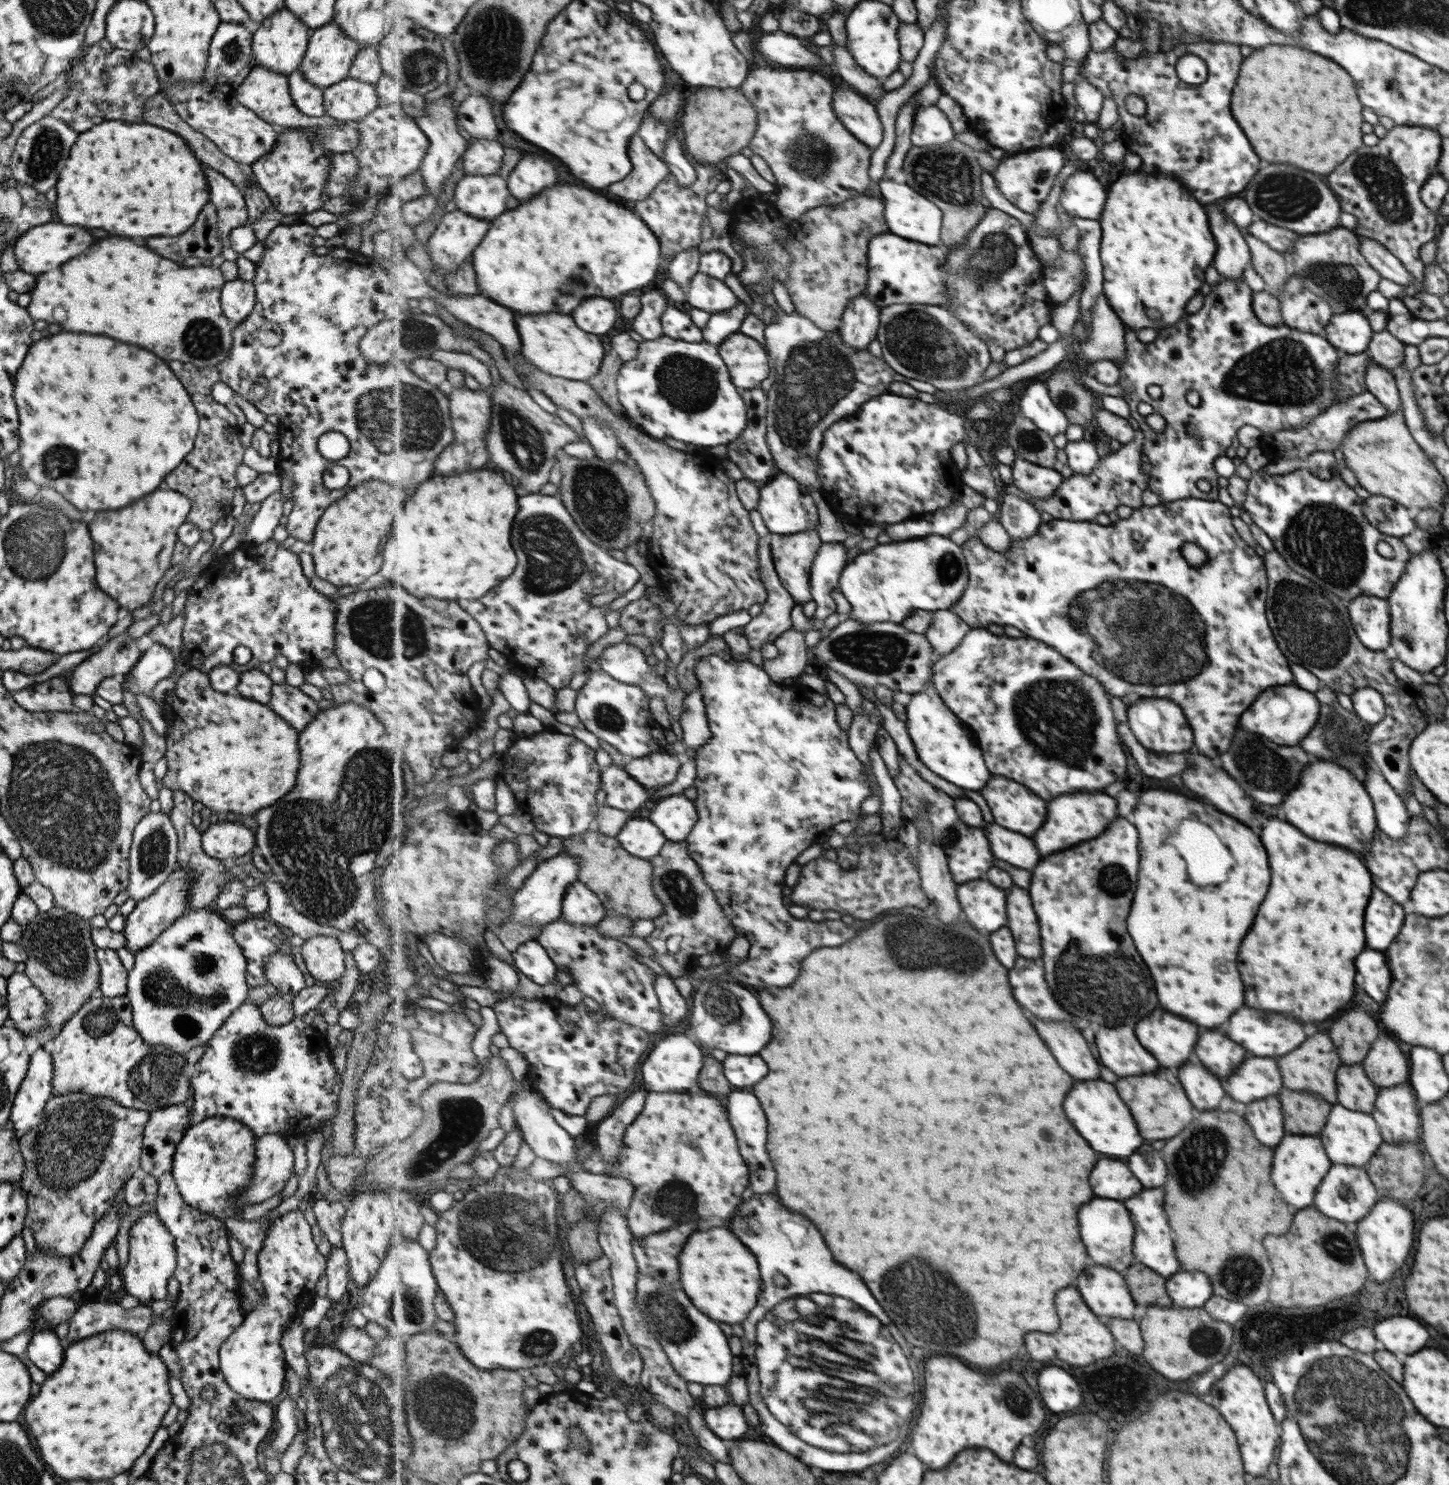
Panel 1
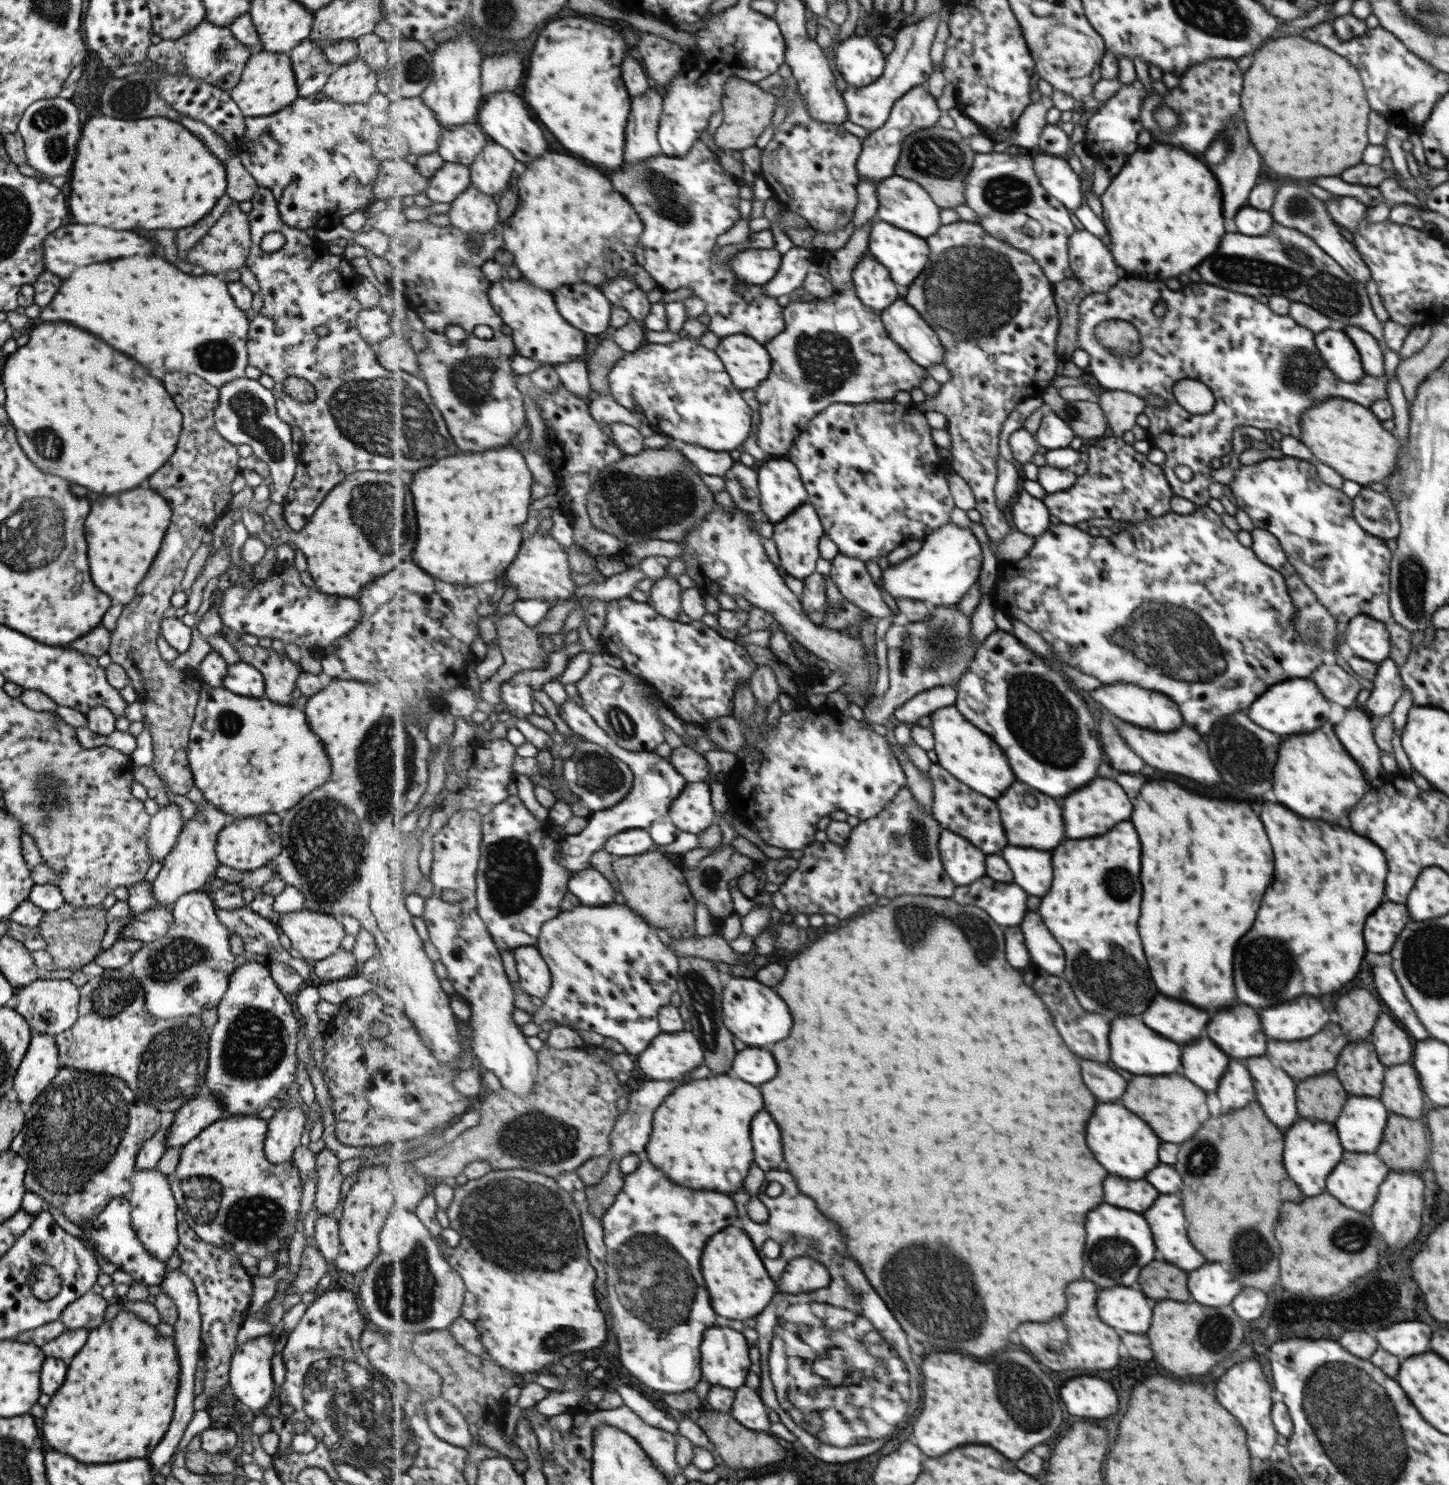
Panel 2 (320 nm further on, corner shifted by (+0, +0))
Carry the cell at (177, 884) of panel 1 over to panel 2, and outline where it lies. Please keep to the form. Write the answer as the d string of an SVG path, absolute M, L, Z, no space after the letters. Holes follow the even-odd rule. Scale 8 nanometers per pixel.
M206 801L197 805L197 814L191 816L185 822L185 826L182 826L171 852L161 862L161 870L159 870L155 879L149 883L156 900L156 905L151 909L170 908L177 897L199 890L205 880L209 879L211 874L213 875L213 871L219 866L214 846L217 832L224 828L224 822L225 814L213 808L213 806L209 806Z

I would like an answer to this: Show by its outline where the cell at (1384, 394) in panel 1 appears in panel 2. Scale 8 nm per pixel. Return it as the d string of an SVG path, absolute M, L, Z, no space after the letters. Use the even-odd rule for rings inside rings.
M1345 326L1342 330L1352 338L1356 350L1360 353L1360 361L1363 363L1365 375L1371 376L1371 378L1383 376L1381 350L1375 338L1355 326Z

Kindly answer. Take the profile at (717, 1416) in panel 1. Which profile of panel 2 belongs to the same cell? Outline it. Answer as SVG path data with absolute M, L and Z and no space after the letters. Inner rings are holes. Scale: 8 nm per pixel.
M745 1385L736 1391L731 1414L742 1425L753 1430L769 1432L772 1428L772 1422L769 1420L767 1408L764 1398L761 1398L760 1391Z

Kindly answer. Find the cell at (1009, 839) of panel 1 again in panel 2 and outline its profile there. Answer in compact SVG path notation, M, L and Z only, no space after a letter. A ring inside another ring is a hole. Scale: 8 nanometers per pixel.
M1015 848L1003 850L1003 856L1015 872L1015 882L1023 886L1033 896L1047 896L1053 886L1053 854L1035 848Z

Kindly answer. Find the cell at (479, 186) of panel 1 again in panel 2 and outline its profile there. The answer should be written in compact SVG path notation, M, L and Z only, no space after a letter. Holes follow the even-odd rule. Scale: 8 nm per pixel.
M489 138L484 152L470 165L470 169L472 184L482 193L493 195L502 192L510 184L521 166L510 150Z

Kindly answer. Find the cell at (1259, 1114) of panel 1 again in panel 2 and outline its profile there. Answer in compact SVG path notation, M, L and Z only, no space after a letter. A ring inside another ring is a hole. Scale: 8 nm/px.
M1265 1056L1247 1058L1243 1064L1250 1074L1257 1102L1265 1114L1269 1114L1269 1120L1281 1128L1294 1124L1297 1114L1293 1080L1281 1068L1275 1068Z

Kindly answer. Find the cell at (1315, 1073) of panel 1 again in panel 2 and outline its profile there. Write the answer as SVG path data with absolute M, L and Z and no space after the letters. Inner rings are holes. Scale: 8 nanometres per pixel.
M1330 1022L1321 1029L1321 1032L1317 1033L1317 1038L1287 1042L1269 1040L1269 1050L1265 1052L1265 1056L1273 1058L1273 1062L1277 1062L1277 1066L1281 1066L1281 1070L1285 1070L1287 1074L1293 1074L1293 1078L1301 1080L1301 1078L1315 1076L1321 1072L1327 1073L1329 1070L1332 1072L1333 1066L1336 1066L1337 1058L1339 1058L1337 1054L1341 1054L1345 1042L1347 1042L1347 1036L1340 1029L1340 1026L1336 1022Z

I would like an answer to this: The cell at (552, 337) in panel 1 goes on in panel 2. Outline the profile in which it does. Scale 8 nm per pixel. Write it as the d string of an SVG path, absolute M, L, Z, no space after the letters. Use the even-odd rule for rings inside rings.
M503 275L498 281L492 282L492 288L489 293L498 316L501 316L501 319L512 330L511 336L518 354L538 360L543 365L551 364L553 366L571 362L575 357L583 357L583 354L585 354L585 346L587 346L586 333L584 330L579 330L572 326L567 319L561 316L559 308L555 304L556 296L553 296L551 292L547 294L547 290L535 288L535 286L523 282L523 280L511 280L511 278Z

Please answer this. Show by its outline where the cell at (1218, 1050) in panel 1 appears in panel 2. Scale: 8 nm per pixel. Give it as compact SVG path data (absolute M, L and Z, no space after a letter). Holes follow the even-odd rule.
M1235 1006L1233 1010L1221 1010L1209 1022L1207 1038L1217 1042L1225 1054L1235 1058L1265 1054L1265 1034L1261 1032L1257 1010L1249 1006Z

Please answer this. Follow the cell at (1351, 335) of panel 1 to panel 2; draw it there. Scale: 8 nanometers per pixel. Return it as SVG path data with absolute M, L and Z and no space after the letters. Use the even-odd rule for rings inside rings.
M1327 328L1315 334L1316 350L1337 380L1357 383L1365 376L1360 353L1352 338L1341 329Z

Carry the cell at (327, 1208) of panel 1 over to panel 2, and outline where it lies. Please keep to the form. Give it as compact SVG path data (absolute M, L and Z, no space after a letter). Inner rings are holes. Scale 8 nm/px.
M320 1150L314 1155L316 1168L315 1199L312 1206L318 1215L331 1215L335 1204L339 1202L339 1186L344 1176L339 1172L340 1161L331 1151Z

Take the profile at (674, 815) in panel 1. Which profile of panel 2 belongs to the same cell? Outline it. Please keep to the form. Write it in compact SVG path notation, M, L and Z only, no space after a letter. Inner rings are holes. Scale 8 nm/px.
M688 782L687 787L673 802L667 819L681 831L705 833L715 820L709 783Z

